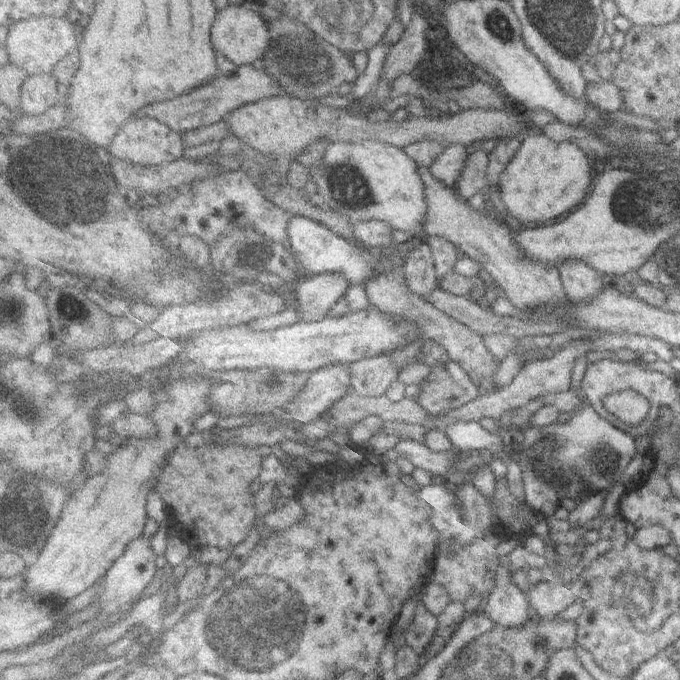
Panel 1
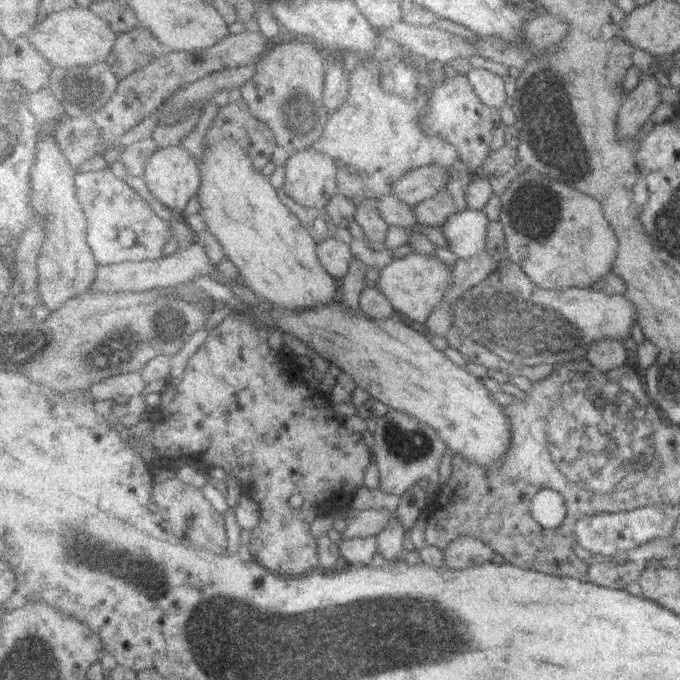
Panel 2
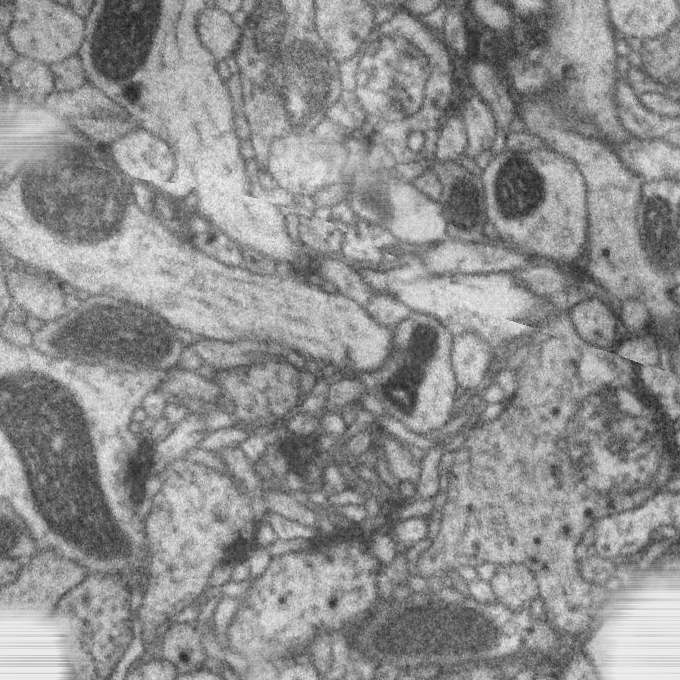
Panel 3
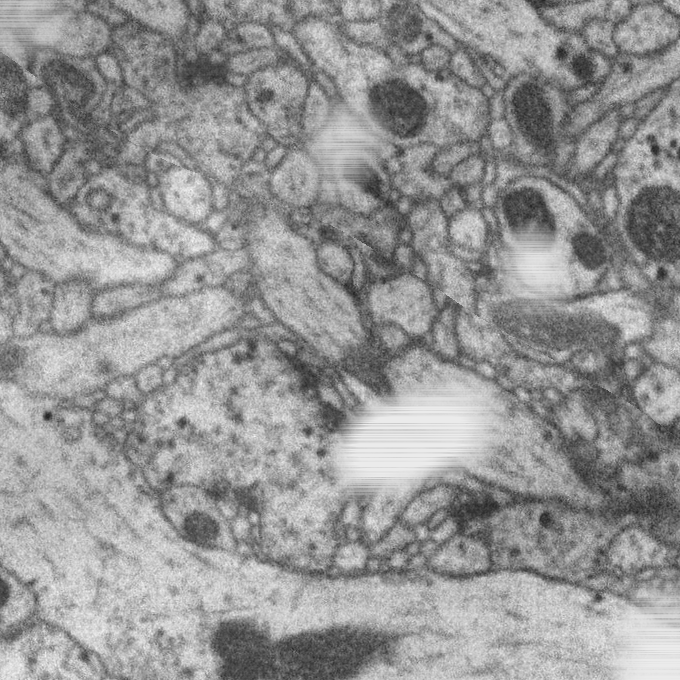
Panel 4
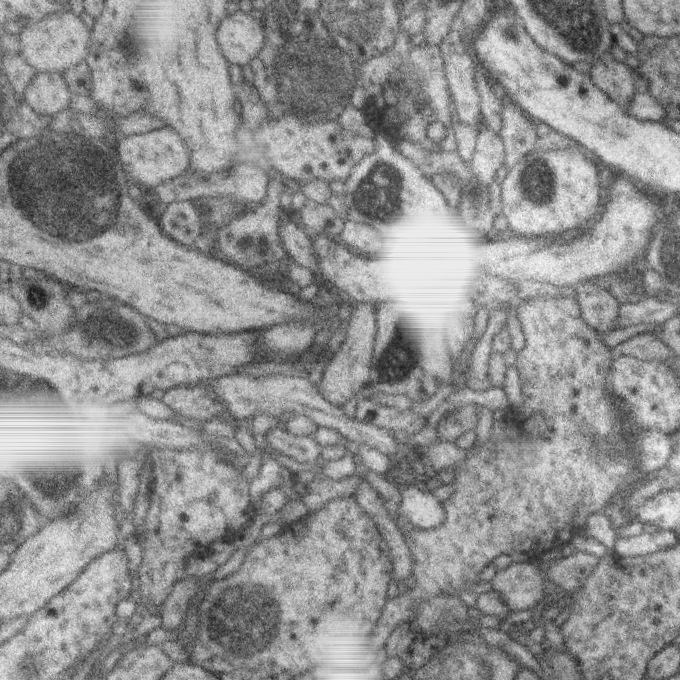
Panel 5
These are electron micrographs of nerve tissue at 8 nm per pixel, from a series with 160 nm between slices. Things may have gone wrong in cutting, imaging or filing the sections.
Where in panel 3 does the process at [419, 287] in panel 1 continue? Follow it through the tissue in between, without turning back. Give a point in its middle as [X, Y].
[419, 386]

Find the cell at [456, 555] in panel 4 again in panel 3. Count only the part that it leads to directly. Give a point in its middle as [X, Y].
[517, 586]

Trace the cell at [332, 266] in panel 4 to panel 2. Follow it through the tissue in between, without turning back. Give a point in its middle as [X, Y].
[338, 257]

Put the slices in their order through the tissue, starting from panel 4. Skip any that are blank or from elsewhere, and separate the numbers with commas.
4, 2, 3, 5, 1

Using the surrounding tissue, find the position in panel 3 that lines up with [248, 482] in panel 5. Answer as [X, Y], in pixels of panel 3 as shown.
[260, 486]

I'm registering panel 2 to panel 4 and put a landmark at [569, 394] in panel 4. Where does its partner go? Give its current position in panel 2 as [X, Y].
[558, 388]

